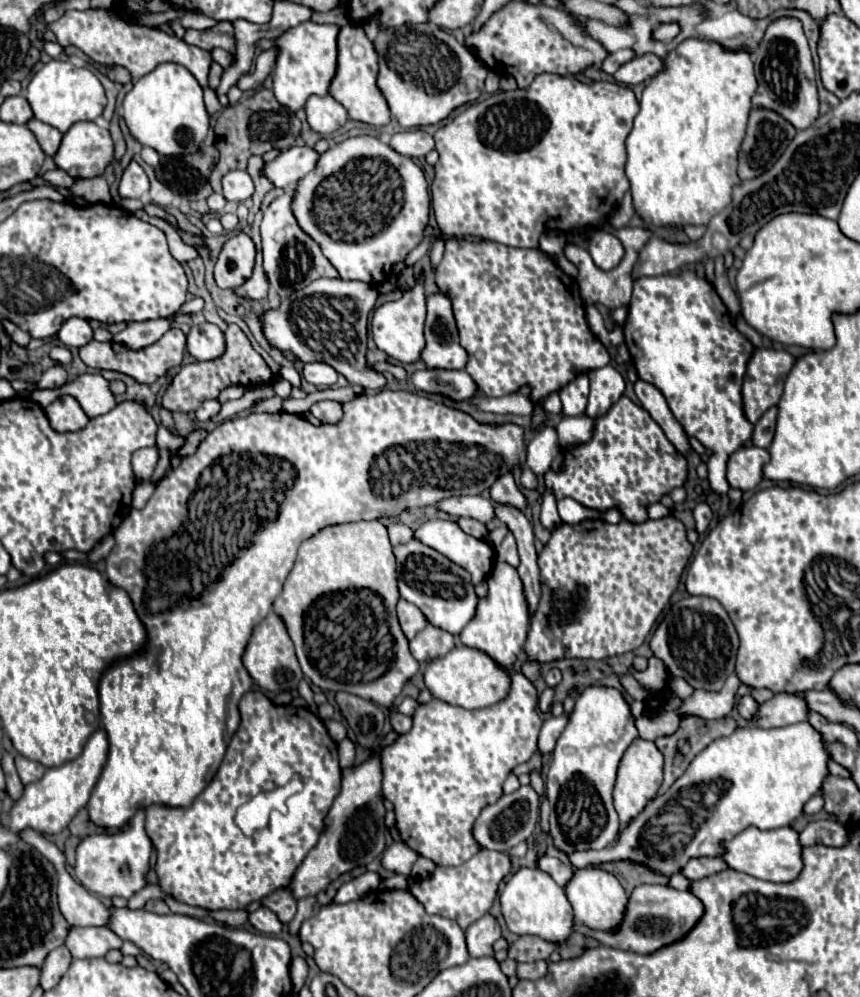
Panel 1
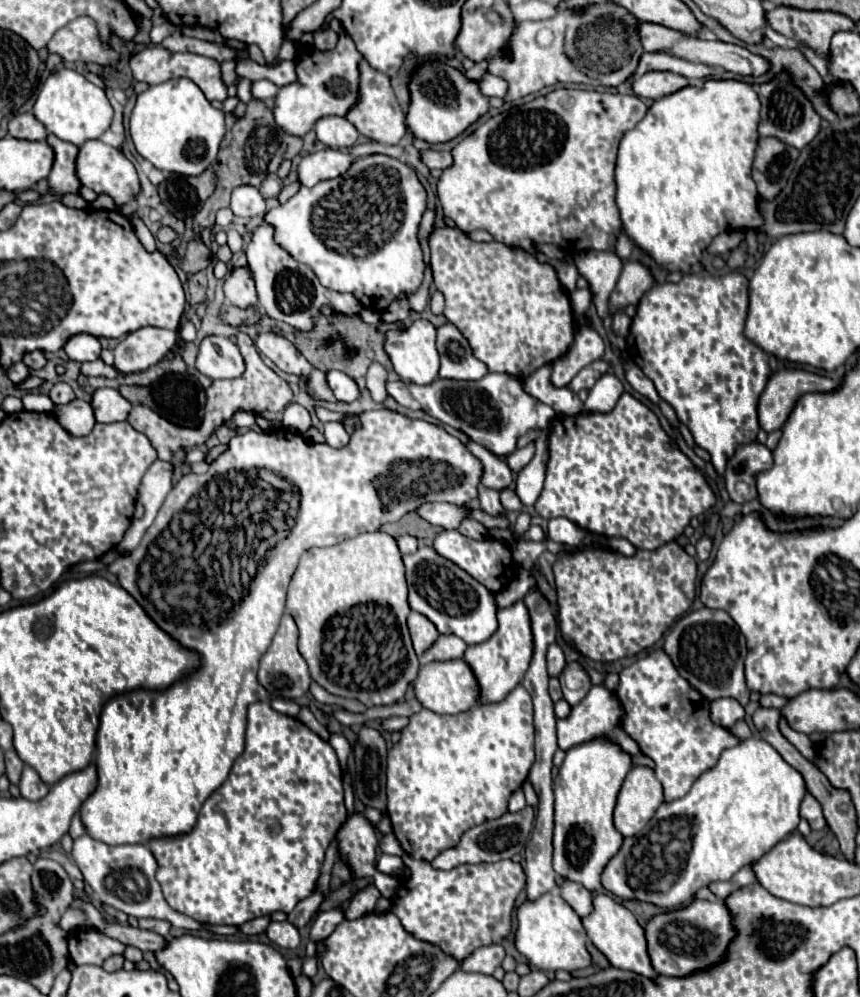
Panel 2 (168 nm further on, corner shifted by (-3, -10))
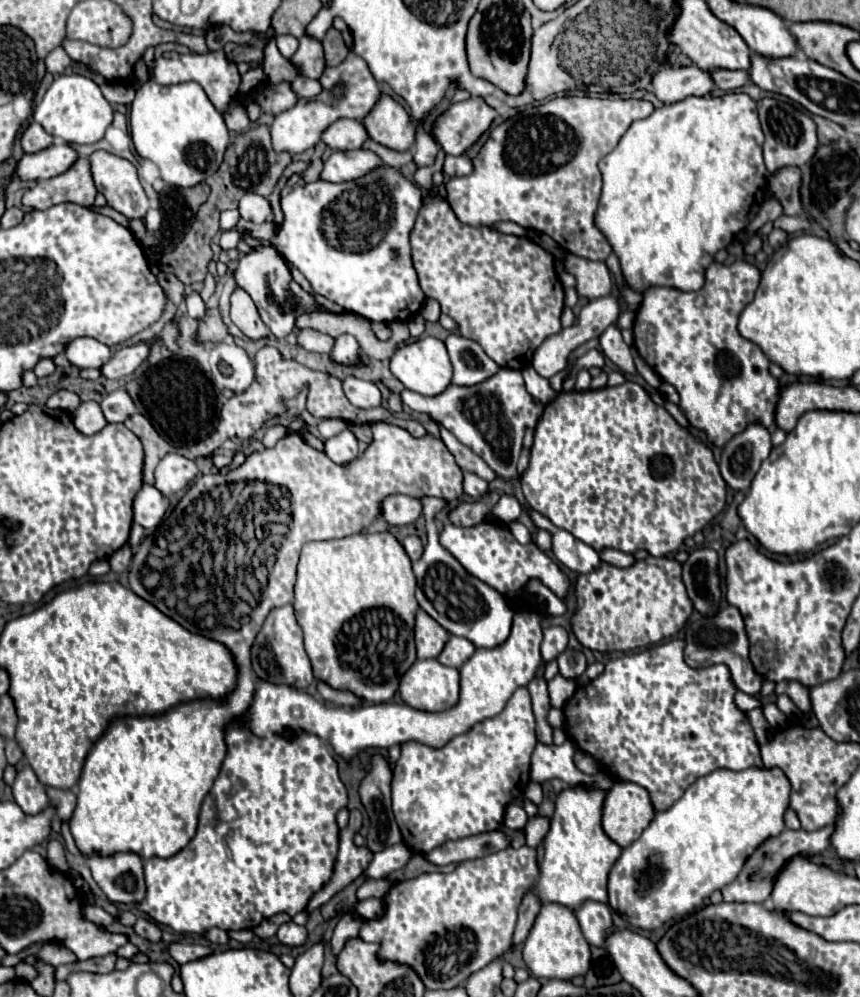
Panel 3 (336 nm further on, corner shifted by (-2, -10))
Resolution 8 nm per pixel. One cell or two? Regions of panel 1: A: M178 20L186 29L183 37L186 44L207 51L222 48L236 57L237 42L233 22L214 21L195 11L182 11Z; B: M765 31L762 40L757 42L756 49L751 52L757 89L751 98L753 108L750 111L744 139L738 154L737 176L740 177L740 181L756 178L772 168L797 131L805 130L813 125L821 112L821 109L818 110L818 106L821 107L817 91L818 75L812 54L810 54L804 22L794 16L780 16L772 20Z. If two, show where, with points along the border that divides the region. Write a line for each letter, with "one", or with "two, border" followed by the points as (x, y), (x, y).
A: two, border (217, 21), (205, 29), (186, 29)
B: two, border (753, 107), (762, 106), (777, 111), (796, 131)

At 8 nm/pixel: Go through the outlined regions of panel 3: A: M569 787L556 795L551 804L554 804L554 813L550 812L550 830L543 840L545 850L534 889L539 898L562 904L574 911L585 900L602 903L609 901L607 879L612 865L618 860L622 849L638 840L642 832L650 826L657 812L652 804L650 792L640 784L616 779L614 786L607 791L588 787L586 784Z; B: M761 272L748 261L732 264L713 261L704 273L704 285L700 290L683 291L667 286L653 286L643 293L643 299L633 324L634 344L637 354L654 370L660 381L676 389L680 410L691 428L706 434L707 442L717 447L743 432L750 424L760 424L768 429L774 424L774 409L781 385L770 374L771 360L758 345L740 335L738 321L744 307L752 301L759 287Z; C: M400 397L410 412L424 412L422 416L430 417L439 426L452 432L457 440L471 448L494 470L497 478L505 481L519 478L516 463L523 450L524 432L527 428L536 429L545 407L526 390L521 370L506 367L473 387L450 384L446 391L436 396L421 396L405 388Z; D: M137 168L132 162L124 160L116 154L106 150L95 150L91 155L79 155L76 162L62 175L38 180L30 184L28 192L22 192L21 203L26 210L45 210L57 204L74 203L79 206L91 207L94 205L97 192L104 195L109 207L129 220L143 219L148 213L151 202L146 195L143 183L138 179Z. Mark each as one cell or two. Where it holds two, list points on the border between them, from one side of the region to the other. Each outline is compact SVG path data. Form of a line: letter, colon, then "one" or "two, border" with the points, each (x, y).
A: two, border (607, 791), (601, 811), (601, 827), (623, 848)
B: one
C: one
D: two, border (88, 156), (91, 178), (97, 191)

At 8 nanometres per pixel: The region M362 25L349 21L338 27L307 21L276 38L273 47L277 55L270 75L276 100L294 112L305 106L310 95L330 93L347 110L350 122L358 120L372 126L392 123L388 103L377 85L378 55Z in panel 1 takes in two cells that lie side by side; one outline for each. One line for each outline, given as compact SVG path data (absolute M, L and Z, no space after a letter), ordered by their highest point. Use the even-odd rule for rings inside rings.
M307 21L286 30L273 41L277 55L270 76L274 81L274 97L282 106L298 111L305 106L310 95L326 96L329 93L329 83L336 73L339 31L340 27L335 25Z
M347 22L337 34L337 65L329 83L329 93L347 110L350 122L366 122L372 126L384 126L393 122L388 103L377 85L378 55L373 41L366 36L363 23Z

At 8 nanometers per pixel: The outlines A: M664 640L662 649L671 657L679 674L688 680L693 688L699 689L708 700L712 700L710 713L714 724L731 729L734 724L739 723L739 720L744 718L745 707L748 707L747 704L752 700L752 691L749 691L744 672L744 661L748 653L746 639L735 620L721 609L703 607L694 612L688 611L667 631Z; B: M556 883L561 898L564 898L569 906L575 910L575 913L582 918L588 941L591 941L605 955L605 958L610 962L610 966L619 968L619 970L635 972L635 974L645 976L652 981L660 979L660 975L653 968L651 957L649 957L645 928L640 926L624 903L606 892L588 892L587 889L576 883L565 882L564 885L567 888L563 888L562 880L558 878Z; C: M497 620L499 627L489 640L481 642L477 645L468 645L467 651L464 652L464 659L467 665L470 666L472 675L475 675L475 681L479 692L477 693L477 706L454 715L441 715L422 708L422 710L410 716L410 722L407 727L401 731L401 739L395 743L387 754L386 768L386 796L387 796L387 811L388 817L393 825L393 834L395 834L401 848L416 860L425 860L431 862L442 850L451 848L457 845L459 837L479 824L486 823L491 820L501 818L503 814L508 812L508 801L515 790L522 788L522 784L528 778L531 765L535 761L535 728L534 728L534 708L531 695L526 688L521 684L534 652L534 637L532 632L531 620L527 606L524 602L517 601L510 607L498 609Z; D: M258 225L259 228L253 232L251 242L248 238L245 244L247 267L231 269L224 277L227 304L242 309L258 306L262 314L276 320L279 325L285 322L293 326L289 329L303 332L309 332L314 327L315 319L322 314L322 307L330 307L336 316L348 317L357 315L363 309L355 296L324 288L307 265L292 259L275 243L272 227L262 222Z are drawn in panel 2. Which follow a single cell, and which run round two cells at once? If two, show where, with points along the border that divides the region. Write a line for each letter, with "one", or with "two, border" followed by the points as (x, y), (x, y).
A: two, border (712, 700), (723, 696), (734, 697), (744, 707)
B: two, border (594, 893), (593, 910), (582, 919)
C: two, border (520, 684), (500, 702), (495, 702), (492, 705), (477, 706)
D: two, border (247, 266), (247, 270), (254, 283), (258, 305)

